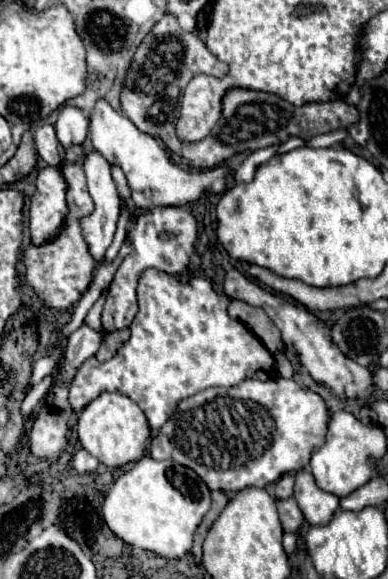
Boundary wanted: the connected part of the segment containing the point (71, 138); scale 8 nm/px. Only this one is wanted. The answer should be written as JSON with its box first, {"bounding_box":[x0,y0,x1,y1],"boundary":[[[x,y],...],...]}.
{"bounding_box":[56,105,88,149],"boundary":[[[64,105],[60,109],[58,121],[56,121],[56,137],[64,149],[70,145],[82,145],[88,137],[88,119],[78,107]]]}

